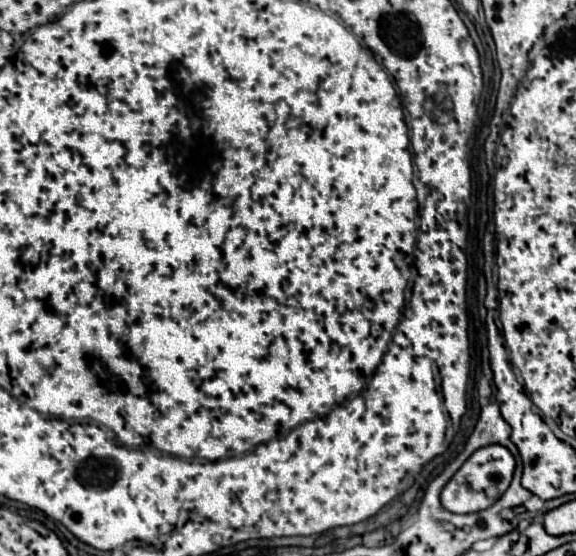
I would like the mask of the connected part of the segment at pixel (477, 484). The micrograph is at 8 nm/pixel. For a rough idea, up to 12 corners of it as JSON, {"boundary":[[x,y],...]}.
{"boundary":[[476,449],[444,485],[442,507],[482,511],[508,489],[514,457]]}

